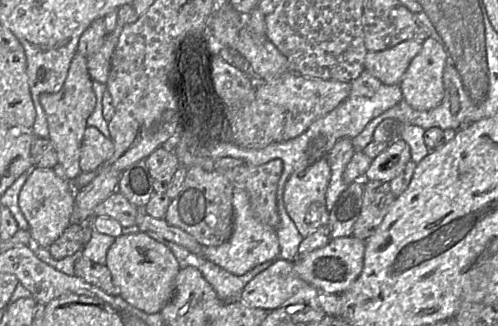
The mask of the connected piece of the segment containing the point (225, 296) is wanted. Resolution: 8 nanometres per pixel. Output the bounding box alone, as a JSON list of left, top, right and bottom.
[146,231,275,302]

